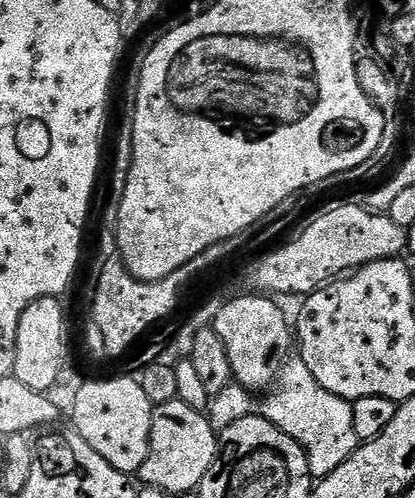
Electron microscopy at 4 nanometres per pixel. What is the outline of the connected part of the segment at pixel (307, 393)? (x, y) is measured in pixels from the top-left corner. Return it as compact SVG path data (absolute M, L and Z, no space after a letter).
M301 359L292 360L282 370L281 384L271 392L266 394L268 397L263 401L261 415L265 420L272 421L281 432L289 435L307 452L305 468L312 473L312 478L329 475L337 467L341 467L345 459L349 459L351 452L359 448L360 439L353 431L352 402L333 395L333 391L325 391L325 387L321 387L317 379L313 379L309 367L305 367Z

